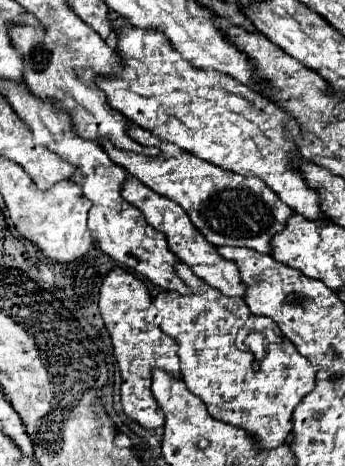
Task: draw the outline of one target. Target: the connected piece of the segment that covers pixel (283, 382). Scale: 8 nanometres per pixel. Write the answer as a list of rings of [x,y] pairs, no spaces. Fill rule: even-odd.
[[[176,263],[176,273],[190,287],[190,295],[180,295],[174,291],[160,291],[152,299],[152,305],[148,307],[146,317],[152,319],[152,323],[156,323],[166,335],[170,335],[178,341],[180,371],[182,371],[182,379],[186,381],[188,389],[204,401],[204,405],[208,407],[208,413],[212,417],[216,417],[224,423],[242,427],[248,433],[254,433],[258,437],[256,441],[260,447],[272,449],[272,447],[282,445],[292,429],[294,407],[302,401],[304,395],[308,395],[314,389],[318,369],[314,369],[314,365],[296,351],[296,347],[290,343],[290,340],[275,329],[273,330],[282,337],[280,349],[270,349],[270,353],[266,353],[264,359],[260,359],[260,361],[256,361],[254,353],[240,351],[234,341],[236,341],[238,329],[244,325],[244,309],[248,309],[244,299],[242,297],[238,297],[238,299],[226,297],[222,291],[200,281],[192,273],[192,269],[188,269],[184,263]]]

